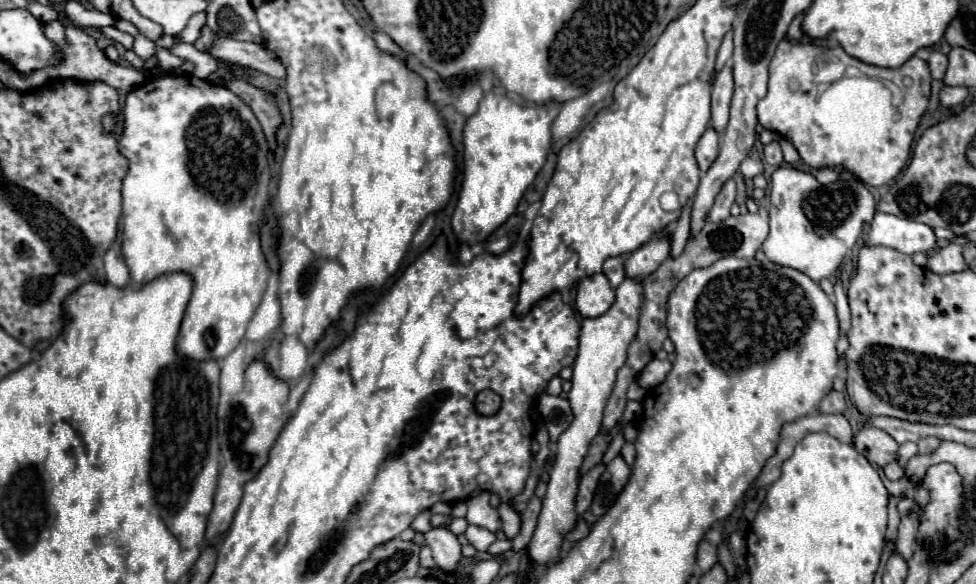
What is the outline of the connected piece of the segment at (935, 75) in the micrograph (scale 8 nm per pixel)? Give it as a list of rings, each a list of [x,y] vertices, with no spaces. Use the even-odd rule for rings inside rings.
[[[932,51],[930,59],[928,59],[928,67],[930,67],[932,79],[942,79],[946,73],[946,67],[948,67],[948,57],[940,51]]]

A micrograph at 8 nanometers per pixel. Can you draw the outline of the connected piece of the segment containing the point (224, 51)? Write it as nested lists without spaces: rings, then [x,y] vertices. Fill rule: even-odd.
[[[216,39],[216,47],[208,51],[212,57],[240,63],[244,67],[258,69],[270,77],[284,79],[286,77],[286,67],[278,59],[276,53],[266,49],[264,45],[258,43],[246,43],[246,41],[234,41],[234,39]]]

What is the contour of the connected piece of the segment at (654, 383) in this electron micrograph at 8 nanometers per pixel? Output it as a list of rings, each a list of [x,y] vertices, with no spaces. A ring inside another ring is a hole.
[[[652,359],[644,371],[638,375],[638,383],[644,387],[644,389],[654,389],[658,387],[660,383],[664,383],[668,371],[672,369],[672,363],[668,359],[660,361],[660,359]]]

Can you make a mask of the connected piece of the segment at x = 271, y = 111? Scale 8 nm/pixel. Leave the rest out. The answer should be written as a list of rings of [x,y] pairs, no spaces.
[[[236,79],[230,81],[228,89],[232,93],[236,93],[254,111],[256,119],[260,121],[260,125],[264,129],[264,135],[266,135],[270,147],[274,149],[276,147],[276,141],[274,141],[276,125],[282,123],[282,115],[280,115],[280,111],[276,107],[274,97],[270,93],[262,91],[262,89],[256,89],[256,87],[252,87],[252,85],[244,83],[244,81],[236,81]]]

